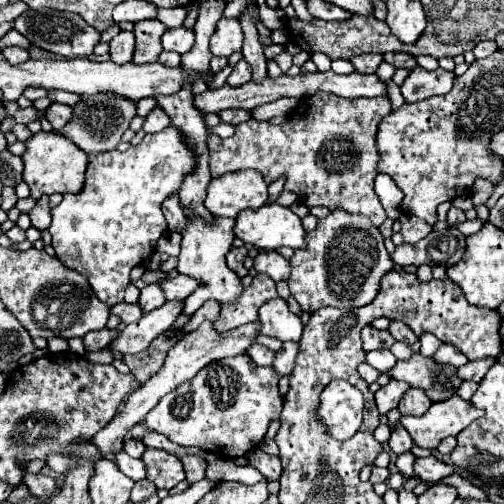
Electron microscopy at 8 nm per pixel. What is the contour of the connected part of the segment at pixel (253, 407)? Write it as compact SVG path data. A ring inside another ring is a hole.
M248 355L220 359L198 371L184 387L164 395L156 409L144 421L132 427L130 437L142 441L148 431L162 433L180 445L196 445L220 457L240 457L252 451L266 435L272 419L282 411L282 397L278 391L278 375L272 367L258 367Z

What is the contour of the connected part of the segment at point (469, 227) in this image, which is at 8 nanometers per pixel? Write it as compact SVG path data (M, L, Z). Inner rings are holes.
M476 218L475 220L465 220L461 224L453 227L459 229L465 236L468 236L480 231L485 223L486 222L482 221L481 219Z

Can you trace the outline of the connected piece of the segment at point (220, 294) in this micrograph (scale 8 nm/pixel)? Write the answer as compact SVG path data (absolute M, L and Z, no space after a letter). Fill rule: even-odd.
M184 211L186 217L186 225L182 229L182 251L178 255L178 273L188 275L192 279L196 279L200 283L200 287L186 299L186 307L183 309L183 316L177 319L177 325L182 326L188 319L200 308L202 303L206 303L208 299L216 299L220 303L232 303L240 297L242 293L242 285L240 285L240 277L228 269L224 257L232 247L234 241L234 233L232 233L232 219L220 219L214 217L212 223L206 223L204 219L200 219L198 215L194 215L192 211Z

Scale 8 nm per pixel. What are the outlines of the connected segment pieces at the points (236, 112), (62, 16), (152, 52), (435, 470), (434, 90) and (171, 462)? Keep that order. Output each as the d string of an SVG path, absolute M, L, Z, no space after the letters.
M232 109L232 111L224 111L222 113L222 121L230 123L230 125L240 125L244 121L250 119L250 111L240 111L240 109Z
M38 9L38 11L24 11L16 21L14 29L20 31L30 43L52 51L56 55L74 59L74 57L88 57L94 53L96 43L100 43L100 33L94 27L88 27L80 15L72 15L70 11L56 11L56 9Z
M158 19L136 23L136 51L132 63L154 63L162 51L160 37L168 27Z
M430 455L430 457L424 457L424 459L416 459L414 471L416 471L416 475L422 481L426 481L426 483L438 483L440 479L452 475L454 467L444 463L444 461L440 461L440 459L436 459L434 455Z
M416 67L402 83L400 91L406 103L416 103L434 95L448 93L452 89L452 81L454 73L446 73L440 67L436 71L426 71L422 67Z
M146 449L142 461L146 465L146 479L154 483L156 489L170 491L172 487L176 487L180 481L186 479L180 459L170 455L168 451Z

